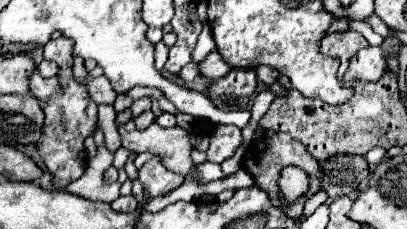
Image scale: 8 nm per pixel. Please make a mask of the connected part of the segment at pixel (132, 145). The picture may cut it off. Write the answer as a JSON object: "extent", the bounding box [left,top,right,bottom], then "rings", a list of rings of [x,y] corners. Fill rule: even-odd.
{"extent":[117,121,197,175],"rings":[[[129,121],[125,125],[119,125],[117,131],[121,135],[125,149],[135,153],[149,151],[153,155],[161,155],[167,169],[175,173],[191,175],[197,169],[197,165],[191,159],[193,145],[189,141],[189,133],[181,127],[163,129],[157,123],[151,123],[147,129],[139,131],[135,129],[133,121]]]}

